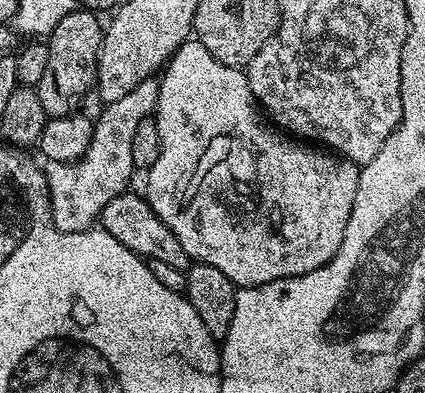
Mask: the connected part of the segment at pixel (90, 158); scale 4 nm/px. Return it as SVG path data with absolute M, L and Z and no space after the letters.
M145 80L123 95L111 106L106 117L97 117L93 122L91 147L77 161L59 163L45 161L43 168L50 193L51 214L55 227L59 231L83 231L92 229L98 224L103 207L115 199L119 193L130 188L129 180L135 176L131 163L131 142L135 135L135 127L139 123L150 120L157 107L158 82Z

